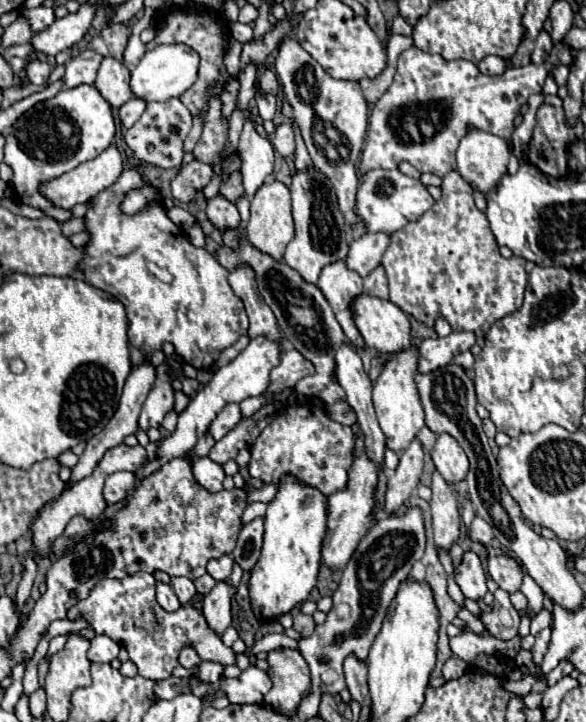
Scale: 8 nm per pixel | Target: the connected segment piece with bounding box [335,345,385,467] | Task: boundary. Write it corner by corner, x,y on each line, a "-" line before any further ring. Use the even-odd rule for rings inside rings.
341,345
339,351
335,353
335,361
337,361
337,369
335,369
337,381
345,389
347,403
353,407
357,421
359,421
363,433
365,433
367,455
383,467
385,435
383,435
383,431
377,423
375,409
373,409
373,403
371,403
373,383
371,383
367,371
363,369
359,355
351,347

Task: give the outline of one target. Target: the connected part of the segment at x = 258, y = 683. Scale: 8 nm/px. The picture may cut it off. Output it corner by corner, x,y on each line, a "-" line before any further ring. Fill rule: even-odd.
249,667
241,671
237,679
225,679
221,683
221,689
231,703
261,703
271,689
271,679
267,671

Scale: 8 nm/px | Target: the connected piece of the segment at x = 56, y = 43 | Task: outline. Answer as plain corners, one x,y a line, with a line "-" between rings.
83,3
77,13
57,19
51,27
47,27
47,31
39,31
39,35
33,35
31,39
33,53
57,55
59,51
73,47
87,33
93,17
95,17
95,9

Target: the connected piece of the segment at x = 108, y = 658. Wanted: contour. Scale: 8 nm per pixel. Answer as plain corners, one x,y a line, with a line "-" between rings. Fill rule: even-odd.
95,635
91,639
91,647
89,647
89,661
95,663
111,663
113,659
117,659
119,655
119,645
105,637
105,635

